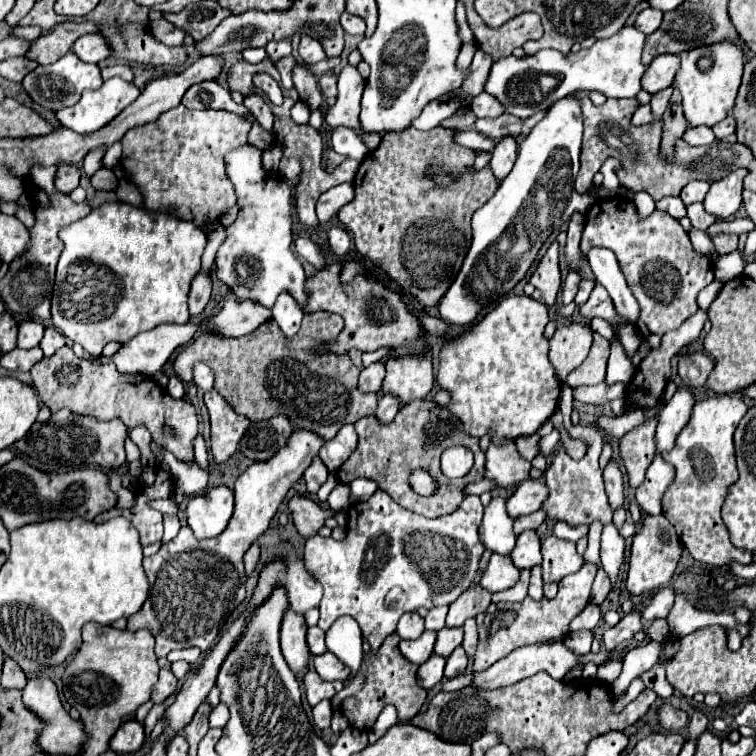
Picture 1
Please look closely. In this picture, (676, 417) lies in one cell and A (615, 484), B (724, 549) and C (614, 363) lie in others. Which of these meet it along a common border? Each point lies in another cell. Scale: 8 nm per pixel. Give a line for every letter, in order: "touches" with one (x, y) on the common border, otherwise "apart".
A: apart
B: touches (682, 429)
C: apart

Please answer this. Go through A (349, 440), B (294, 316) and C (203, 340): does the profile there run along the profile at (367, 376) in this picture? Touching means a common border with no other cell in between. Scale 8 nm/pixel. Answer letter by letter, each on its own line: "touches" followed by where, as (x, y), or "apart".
A: apart
B: apart
C: touches (362, 391)

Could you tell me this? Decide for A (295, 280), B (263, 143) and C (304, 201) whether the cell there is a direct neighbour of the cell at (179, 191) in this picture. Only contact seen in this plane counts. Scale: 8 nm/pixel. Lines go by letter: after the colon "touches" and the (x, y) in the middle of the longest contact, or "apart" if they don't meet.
A: touches (227, 174)
B: touches (247, 134)
C: apart

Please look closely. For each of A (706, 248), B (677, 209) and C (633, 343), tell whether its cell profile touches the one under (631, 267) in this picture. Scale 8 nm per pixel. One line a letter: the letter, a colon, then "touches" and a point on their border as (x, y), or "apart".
A: touches (698, 251)
B: touches (667, 213)
C: touches (639, 331)

